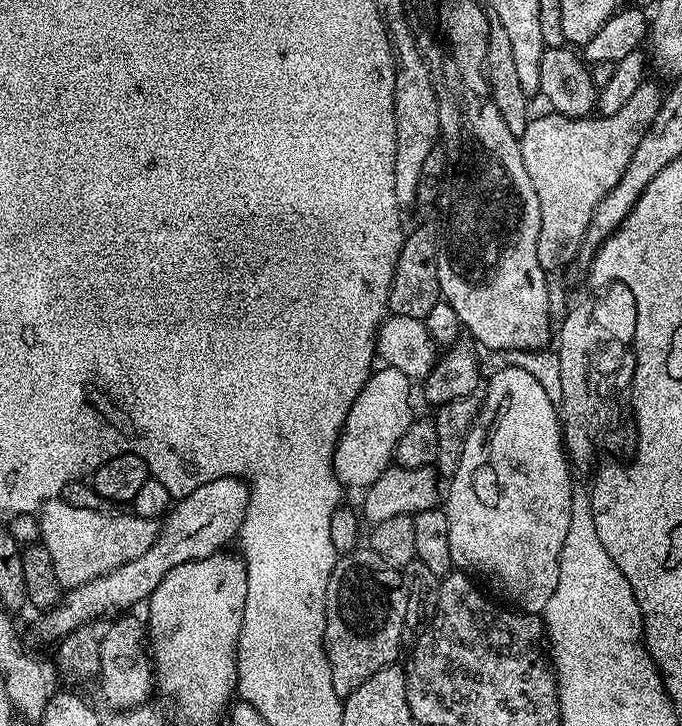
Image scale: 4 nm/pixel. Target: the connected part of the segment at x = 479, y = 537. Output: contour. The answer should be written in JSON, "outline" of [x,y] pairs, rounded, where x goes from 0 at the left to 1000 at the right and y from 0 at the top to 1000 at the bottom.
{"outline":[[[733,507],[716,523],[716,541],[701,556],[696,581],[680,601],[674,613],[674,635],[669,650],[654,667],[654,704],[660,719],[660,769],[664,778],[682,791],[711,799],[733,821],[746,826],[746,833],[755,835],[770,846],[796,844],[801,829],[806,829],[806,818],[812,818],[812,807],[818,807],[818,774],[824,763],[824,747],[830,747],[830,729],[836,726],[836,691],[839,690],[839,668],[842,657],[833,652],[836,635],[827,620],[827,598],[821,588],[821,573],[817,558],[804,547],[801,536],[792,530],[792,523],[780,512],[768,507]]]}

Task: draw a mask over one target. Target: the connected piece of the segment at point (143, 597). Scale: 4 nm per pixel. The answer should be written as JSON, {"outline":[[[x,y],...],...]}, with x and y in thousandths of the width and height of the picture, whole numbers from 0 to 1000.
{"outline":[[[345,656],[302,664],[302,669],[290,669],[284,680],[262,685],[239,712],[235,734],[229,738],[226,752],[220,752],[214,763],[207,763],[196,769],[196,774],[185,774],[132,802],[116,804],[113,810],[98,811],[82,835],[60,847],[65,848],[59,854],[60,873],[92,879],[122,860],[133,860],[136,854],[157,850],[157,843],[176,846],[194,840],[198,832],[210,833],[226,818],[226,813],[232,813],[232,802],[238,802],[238,796],[243,796],[243,791],[249,791],[255,780],[308,769],[317,760],[333,756],[334,748],[339,744],[342,748],[350,740],[362,701],[364,669]]]}

